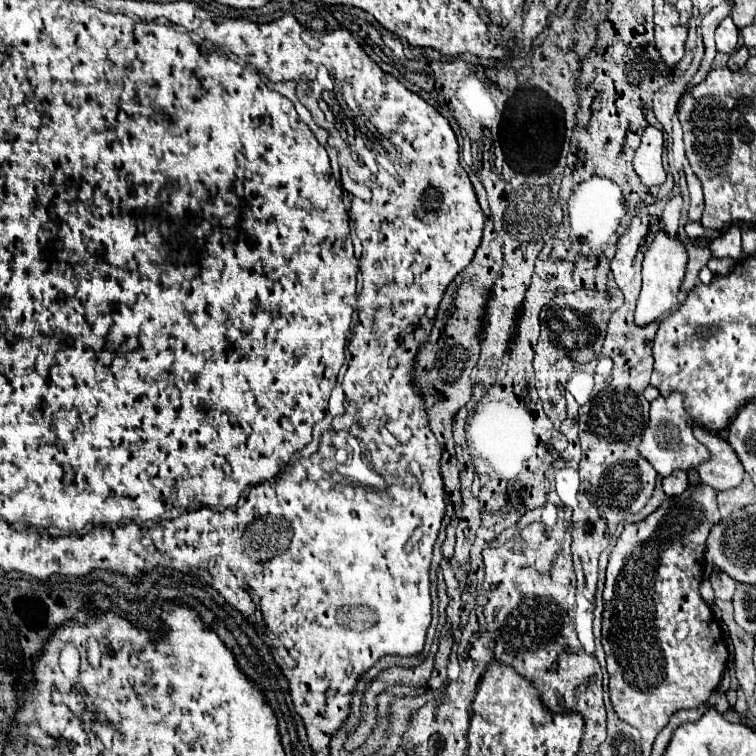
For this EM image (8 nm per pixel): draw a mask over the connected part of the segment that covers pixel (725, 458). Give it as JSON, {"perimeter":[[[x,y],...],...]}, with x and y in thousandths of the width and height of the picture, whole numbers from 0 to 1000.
{"perimeter":[[[918,565],[918,575],[942,599],[939,610],[923,615],[926,639],[942,644],[944,649],[958,649],[958,647],[976,644],[981,639],[984,620],[981,620],[979,610],[974,607],[971,594],[958,581],[937,573],[929,565]]]}

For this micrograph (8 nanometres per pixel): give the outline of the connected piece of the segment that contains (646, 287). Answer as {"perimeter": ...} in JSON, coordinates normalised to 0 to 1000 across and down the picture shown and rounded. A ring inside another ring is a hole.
{"perimeter":[[[881,308],[868,311],[862,327],[854,332],[849,345],[849,385],[839,417],[839,427],[844,427],[844,433],[854,433],[857,427],[873,422],[878,414],[886,414],[889,406],[897,403],[897,388],[907,358],[907,345],[910,337],[897,313],[884,313]]]}

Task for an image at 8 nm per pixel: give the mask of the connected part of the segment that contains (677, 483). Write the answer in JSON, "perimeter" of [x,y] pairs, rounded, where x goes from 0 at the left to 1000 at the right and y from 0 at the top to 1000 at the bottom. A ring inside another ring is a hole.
{"perimeter":[[[894,623],[889,626],[886,631],[878,631],[876,634],[876,644],[878,644],[878,652],[884,657],[892,657],[892,655],[899,655],[902,649],[907,649],[910,644],[910,628],[905,623]]]}

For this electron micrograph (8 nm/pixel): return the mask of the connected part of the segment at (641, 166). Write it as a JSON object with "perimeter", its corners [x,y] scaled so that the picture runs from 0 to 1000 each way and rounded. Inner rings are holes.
{"perimeter":[[[857,167],[849,176],[847,194],[839,205],[839,224],[854,245],[876,245],[881,239],[881,226],[876,221],[878,181],[868,168]]]}

